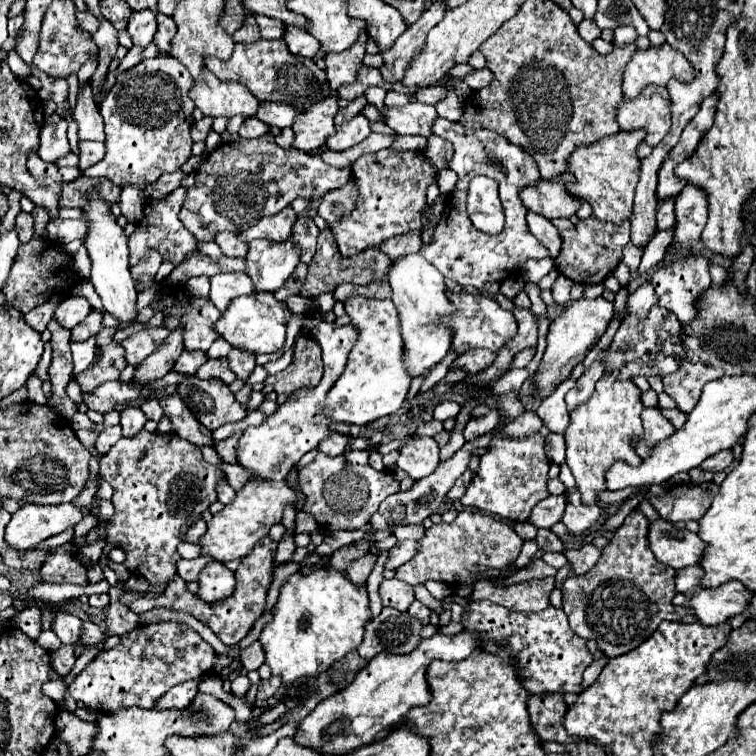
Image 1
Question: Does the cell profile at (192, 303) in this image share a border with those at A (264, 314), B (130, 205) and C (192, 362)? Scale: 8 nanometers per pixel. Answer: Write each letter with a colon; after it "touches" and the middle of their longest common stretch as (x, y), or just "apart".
A: touches (213, 328)
B: apart
C: touches (194, 350)

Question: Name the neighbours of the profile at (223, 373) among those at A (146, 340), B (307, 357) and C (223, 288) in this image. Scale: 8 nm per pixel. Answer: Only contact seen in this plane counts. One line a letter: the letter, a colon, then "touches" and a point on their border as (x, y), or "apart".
A: apart
B: apart
C: apart

